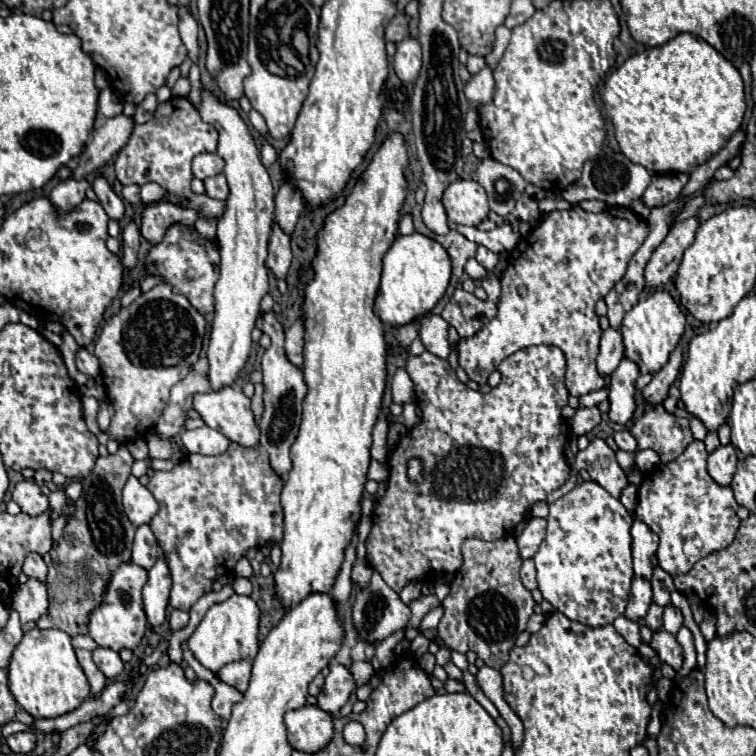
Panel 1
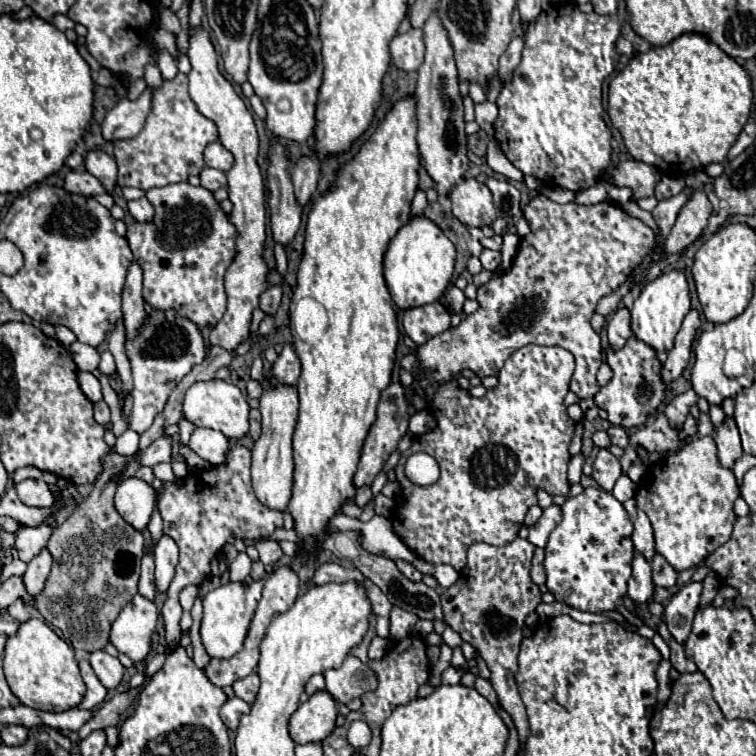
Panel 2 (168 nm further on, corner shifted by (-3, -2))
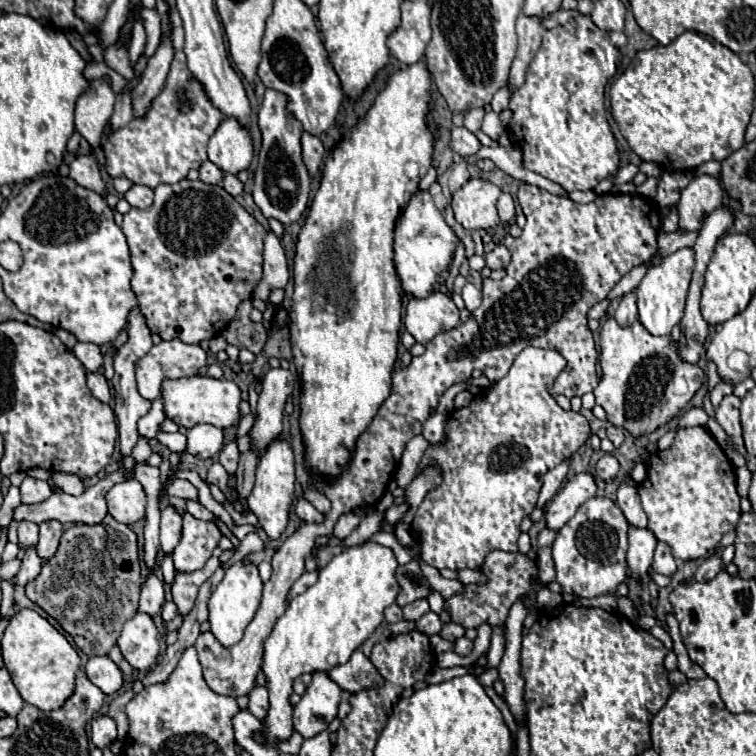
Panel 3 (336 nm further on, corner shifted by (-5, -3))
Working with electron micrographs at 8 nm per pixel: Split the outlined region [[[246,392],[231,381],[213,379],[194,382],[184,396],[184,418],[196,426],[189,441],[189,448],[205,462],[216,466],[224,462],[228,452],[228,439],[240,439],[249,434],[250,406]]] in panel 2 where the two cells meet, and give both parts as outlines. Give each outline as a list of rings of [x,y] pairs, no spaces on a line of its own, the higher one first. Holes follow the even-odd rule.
[[[213,379],[194,382],[184,396],[184,418],[196,427],[210,428],[222,432],[226,438],[240,439],[249,434],[250,406],[246,392],[231,381]]]
[[[196,427],[191,436],[189,448],[197,456],[214,466],[224,462],[225,454],[229,450],[229,438],[226,438],[222,432],[210,428]]]

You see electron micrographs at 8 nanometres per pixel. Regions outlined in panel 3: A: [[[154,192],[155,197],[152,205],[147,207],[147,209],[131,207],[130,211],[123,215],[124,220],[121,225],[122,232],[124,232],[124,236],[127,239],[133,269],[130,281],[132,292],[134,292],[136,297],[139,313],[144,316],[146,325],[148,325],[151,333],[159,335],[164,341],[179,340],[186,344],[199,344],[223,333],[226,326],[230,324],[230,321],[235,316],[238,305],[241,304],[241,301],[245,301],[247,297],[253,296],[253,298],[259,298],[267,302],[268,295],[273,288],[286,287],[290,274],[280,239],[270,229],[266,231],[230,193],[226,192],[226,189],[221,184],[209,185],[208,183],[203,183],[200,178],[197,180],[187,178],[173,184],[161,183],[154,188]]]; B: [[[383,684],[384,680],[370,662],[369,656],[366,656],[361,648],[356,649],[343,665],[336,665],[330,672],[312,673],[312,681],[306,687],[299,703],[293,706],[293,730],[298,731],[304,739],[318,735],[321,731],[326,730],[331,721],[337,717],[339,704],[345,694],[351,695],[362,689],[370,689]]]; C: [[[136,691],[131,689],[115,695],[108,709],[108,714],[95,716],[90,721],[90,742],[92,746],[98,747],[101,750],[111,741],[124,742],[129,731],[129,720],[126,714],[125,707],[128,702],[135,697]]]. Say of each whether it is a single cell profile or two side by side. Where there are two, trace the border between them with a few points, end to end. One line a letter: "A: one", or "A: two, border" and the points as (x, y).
A: two, border (266, 231), (262, 241), (262, 274), (252, 291), (253, 295)
B: two, border (328, 672), (327, 675), (344, 694)
C: two, border (106, 714), (113, 719), (116, 725), (117, 738)

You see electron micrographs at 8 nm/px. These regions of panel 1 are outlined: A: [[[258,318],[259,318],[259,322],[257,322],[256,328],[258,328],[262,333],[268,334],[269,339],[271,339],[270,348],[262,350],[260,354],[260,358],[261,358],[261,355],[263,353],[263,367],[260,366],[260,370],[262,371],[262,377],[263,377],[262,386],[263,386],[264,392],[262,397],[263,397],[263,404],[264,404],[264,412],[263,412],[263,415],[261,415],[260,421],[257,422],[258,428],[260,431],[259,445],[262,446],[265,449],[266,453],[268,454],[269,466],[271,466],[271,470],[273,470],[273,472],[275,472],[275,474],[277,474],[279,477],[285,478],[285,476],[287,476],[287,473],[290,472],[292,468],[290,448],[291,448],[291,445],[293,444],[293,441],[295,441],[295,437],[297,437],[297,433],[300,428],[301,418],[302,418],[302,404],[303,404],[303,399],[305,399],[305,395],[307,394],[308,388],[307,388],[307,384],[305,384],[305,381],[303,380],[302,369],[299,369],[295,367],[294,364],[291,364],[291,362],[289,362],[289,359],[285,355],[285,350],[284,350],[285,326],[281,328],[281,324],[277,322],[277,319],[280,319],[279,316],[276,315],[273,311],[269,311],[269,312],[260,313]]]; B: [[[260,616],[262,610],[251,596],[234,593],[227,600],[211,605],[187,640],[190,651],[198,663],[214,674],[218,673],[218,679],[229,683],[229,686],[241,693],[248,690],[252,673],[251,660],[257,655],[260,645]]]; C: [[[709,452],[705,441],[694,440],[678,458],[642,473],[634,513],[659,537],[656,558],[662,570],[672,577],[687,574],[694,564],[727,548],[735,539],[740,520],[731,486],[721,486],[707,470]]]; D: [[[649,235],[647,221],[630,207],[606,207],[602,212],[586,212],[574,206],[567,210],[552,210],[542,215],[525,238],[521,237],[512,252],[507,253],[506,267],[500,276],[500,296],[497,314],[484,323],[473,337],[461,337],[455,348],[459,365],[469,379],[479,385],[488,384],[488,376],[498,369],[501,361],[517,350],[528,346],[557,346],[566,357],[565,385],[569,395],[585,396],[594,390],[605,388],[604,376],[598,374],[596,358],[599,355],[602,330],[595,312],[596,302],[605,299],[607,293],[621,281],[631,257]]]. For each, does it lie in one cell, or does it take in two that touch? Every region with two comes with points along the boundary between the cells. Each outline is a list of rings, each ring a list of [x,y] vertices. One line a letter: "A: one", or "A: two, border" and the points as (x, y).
A: one
B: two, border (250, 660), (246, 658), (231, 661), (217, 672)
C: one
D: one

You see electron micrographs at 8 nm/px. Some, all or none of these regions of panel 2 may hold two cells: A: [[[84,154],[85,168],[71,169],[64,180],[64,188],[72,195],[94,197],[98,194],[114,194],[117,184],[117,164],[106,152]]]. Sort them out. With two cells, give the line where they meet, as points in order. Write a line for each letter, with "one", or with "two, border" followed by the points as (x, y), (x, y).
A: two, border (84, 169), (100, 182), (105, 191)

